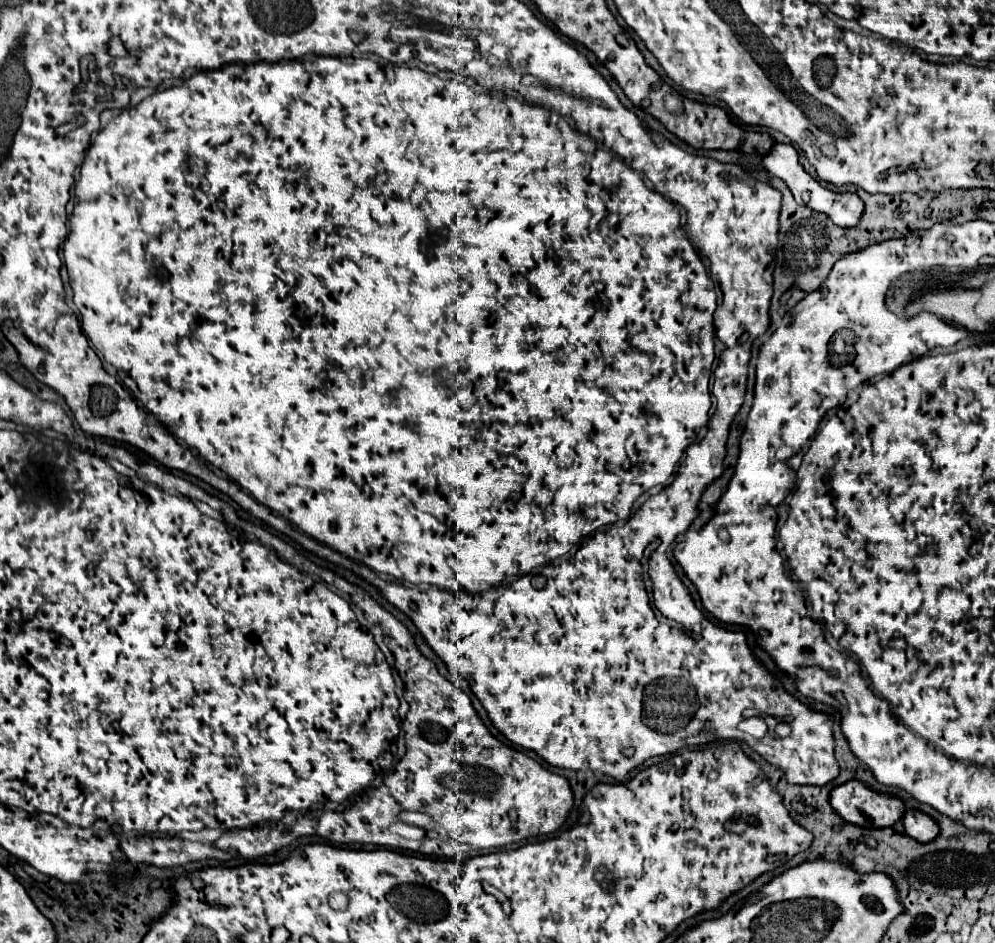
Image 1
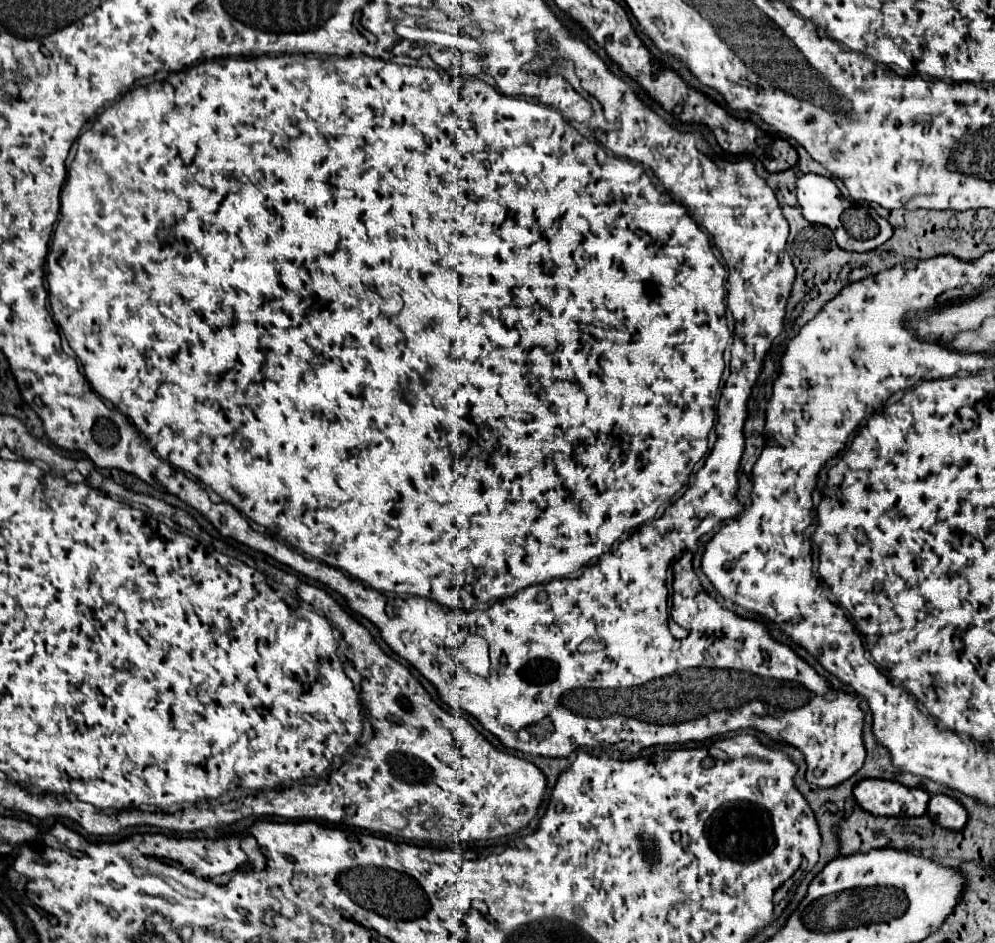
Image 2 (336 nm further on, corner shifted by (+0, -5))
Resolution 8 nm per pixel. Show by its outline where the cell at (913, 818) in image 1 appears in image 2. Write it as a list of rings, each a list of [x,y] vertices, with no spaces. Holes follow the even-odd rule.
[[[932,796],[928,802],[928,814],[934,822],[950,830],[962,830],[968,822],[966,808],[950,796]]]

